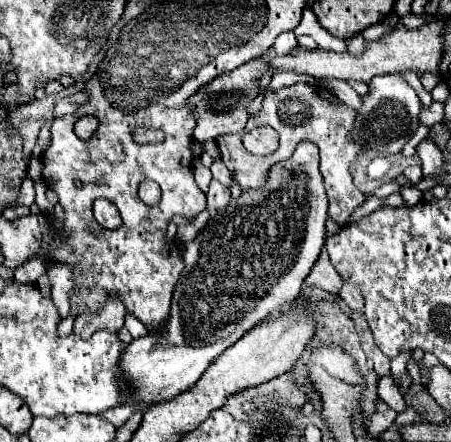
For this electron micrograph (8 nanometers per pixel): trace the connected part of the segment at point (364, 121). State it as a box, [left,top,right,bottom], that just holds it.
[353,73,421,155]

